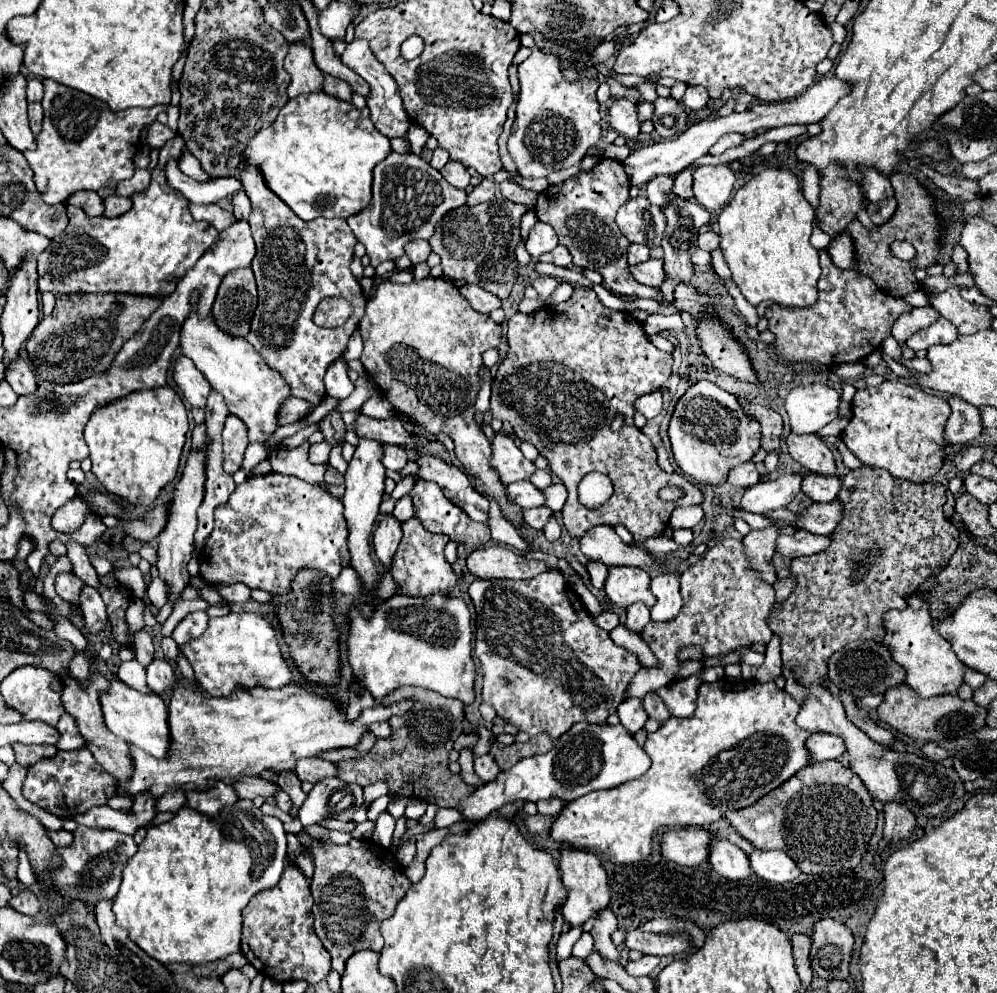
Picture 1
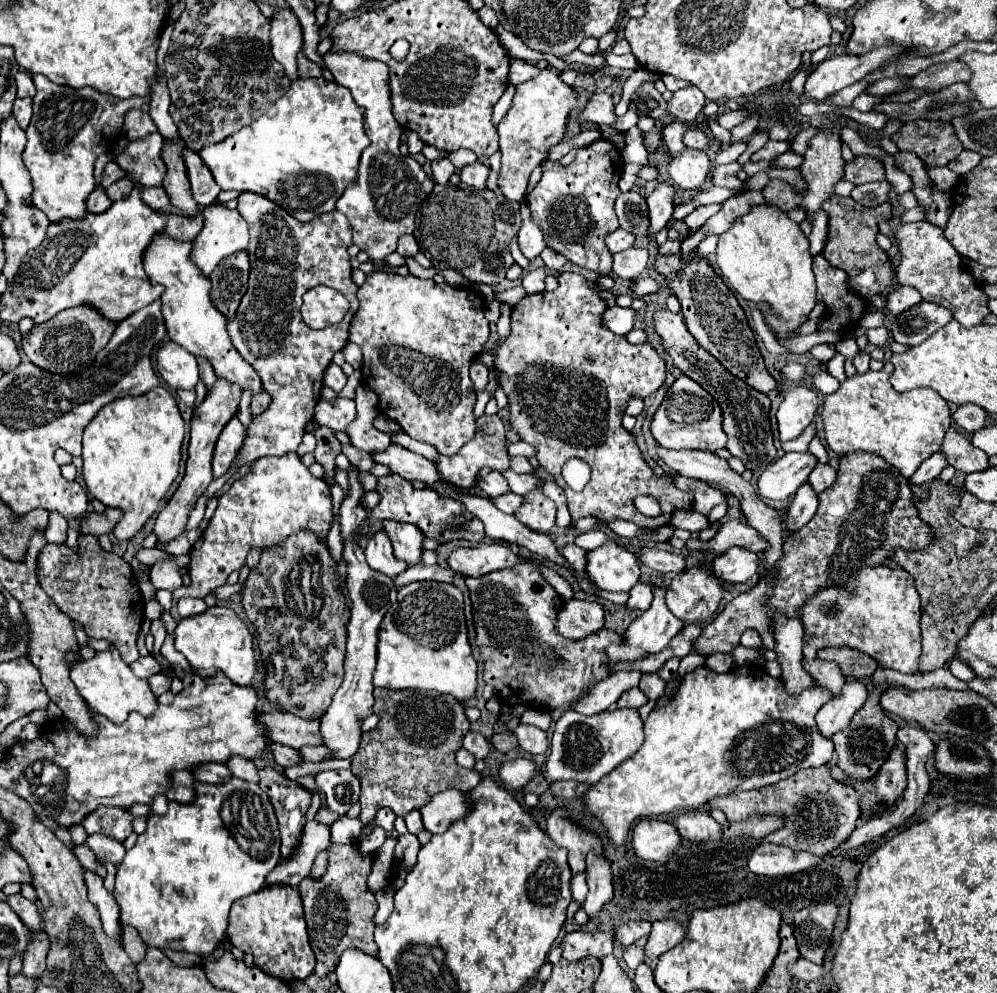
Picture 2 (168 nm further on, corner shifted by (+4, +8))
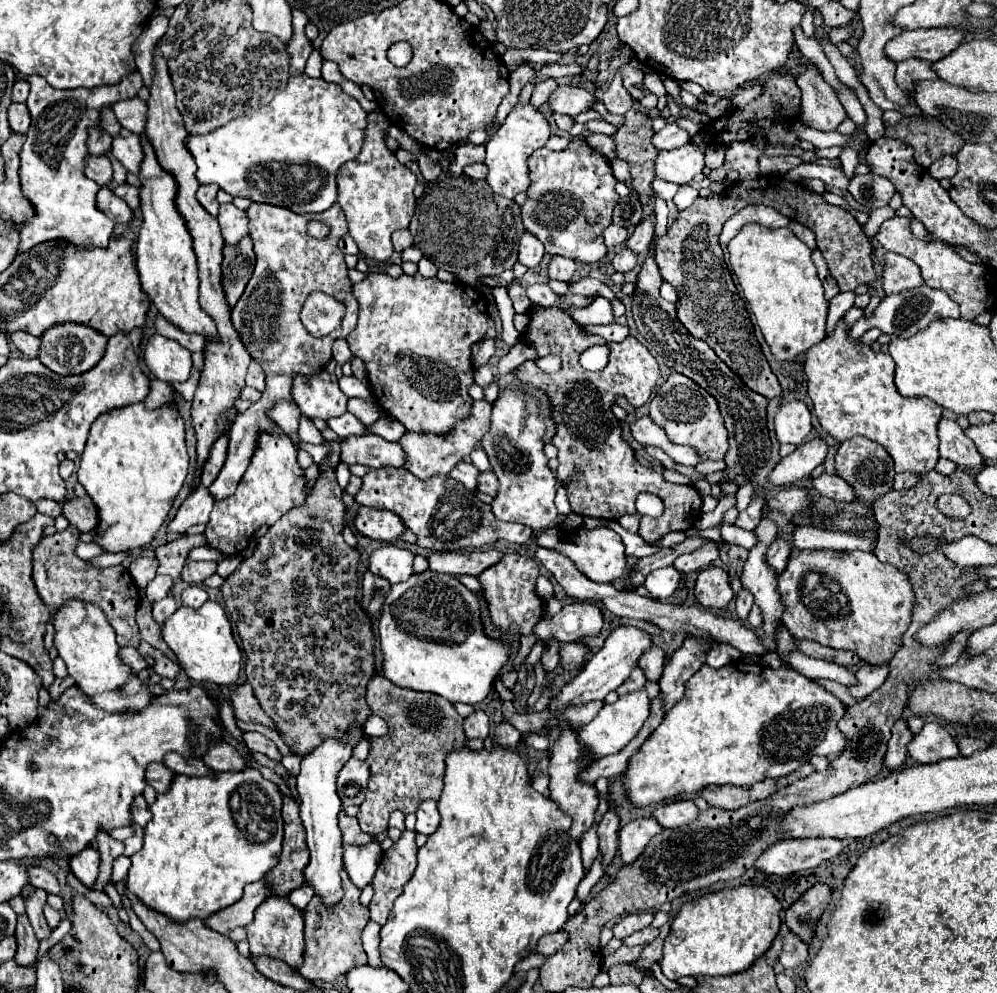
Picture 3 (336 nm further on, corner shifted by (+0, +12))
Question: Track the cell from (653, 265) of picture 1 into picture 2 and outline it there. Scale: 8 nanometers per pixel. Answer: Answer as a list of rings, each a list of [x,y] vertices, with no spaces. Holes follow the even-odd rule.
[[[629,248],[625,252],[613,254],[613,272],[619,278],[625,280],[635,280],[643,274],[643,270],[647,268],[647,248]]]

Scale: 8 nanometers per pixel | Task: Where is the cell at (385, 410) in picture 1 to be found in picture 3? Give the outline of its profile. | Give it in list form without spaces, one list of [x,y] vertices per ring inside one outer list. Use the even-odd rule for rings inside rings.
[[[343,414],[339,418],[331,418],[327,420],[327,426],[341,438],[347,436],[359,436],[359,434],[367,434],[367,428],[353,416],[353,414]]]

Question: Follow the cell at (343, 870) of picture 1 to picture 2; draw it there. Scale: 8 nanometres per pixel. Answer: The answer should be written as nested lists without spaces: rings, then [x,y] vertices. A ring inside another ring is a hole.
[[[331,844],[327,848],[329,862],[327,870],[321,878],[303,878],[299,882],[299,894],[305,908],[305,920],[309,930],[311,948],[317,958],[315,974],[325,976],[335,970],[339,956],[347,948],[359,948],[371,956],[377,956],[377,946],[373,942],[375,922],[373,916],[377,912],[375,892],[369,890],[367,878],[371,874],[375,856],[363,856],[355,844]]]

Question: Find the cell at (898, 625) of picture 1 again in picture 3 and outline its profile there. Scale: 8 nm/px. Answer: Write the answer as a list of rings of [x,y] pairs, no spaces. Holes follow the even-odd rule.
[[[793,550],[787,568],[779,574],[779,594],[785,606],[783,624],[795,638],[851,650],[869,664],[881,664],[895,656],[901,646],[901,636],[911,624],[911,608],[915,602],[913,588],[903,572],[895,572],[895,566],[879,562],[873,552],[861,550]]]

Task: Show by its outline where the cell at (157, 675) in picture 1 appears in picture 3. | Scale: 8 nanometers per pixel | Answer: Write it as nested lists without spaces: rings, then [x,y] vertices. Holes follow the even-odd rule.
[[[119,648],[119,658],[123,660],[123,664],[127,664],[131,668],[133,674],[147,668],[147,664],[145,664],[143,656],[137,652],[137,648]]]

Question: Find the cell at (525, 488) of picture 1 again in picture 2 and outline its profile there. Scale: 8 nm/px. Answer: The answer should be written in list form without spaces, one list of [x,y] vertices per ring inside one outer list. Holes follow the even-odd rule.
[[[489,472],[485,478],[477,478],[477,486],[489,496],[489,498],[495,498],[495,496],[503,496],[509,490],[509,484],[507,480],[503,478],[501,472]]]

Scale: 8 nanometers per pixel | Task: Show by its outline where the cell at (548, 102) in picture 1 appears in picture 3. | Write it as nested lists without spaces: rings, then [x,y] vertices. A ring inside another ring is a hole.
[[[531,104],[515,106],[511,114],[505,118],[503,126],[497,128],[491,138],[485,144],[485,166],[487,174],[485,180],[491,186],[491,190],[503,198],[515,198],[519,192],[525,192],[529,186],[529,174],[527,174],[527,158],[537,150],[543,148],[549,140],[549,122],[545,116],[533,108]]]

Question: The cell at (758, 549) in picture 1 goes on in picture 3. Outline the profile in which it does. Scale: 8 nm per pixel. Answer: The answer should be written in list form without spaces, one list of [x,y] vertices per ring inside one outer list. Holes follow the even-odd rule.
[[[709,566],[705,572],[701,570],[693,590],[695,600],[705,608],[725,608],[733,600],[733,592],[729,592],[727,572],[717,566]]]

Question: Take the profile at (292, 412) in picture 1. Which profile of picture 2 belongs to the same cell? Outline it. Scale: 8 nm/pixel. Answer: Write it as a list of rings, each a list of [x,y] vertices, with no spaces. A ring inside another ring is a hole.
[[[263,390],[263,392],[259,392],[259,394],[253,396],[253,400],[251,400],[251,412],[255,416],[259,416],[259,412],[265,412],[269,408],[269,404],[271,404],[271,394],[267,394]]]

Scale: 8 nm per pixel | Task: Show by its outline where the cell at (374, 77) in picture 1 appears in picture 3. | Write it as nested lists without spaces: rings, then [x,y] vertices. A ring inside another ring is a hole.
[[[369,114],[369,128],[361,154],[339,168],[337,176],[337,204],[343,208],[349,234],[359,250],[373,260],[389,260],[393,254],[391,234],[407,228],[415,210],[413,188],[417,176],[403,164],[397,162],[395,154],[385,146],[389,122],[383,114]]]

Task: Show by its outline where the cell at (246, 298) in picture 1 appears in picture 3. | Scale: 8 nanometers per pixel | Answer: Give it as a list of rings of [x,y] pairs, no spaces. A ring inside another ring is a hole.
[[[245,236],[239,244],[227,244],[223,248],[223,290],[225,290],[225,296],[227,296],[227,302],[233,306],[251,274],[253,274],[253,264],[255,264],[255,252],[253,252],[253,242],[249,236]]]

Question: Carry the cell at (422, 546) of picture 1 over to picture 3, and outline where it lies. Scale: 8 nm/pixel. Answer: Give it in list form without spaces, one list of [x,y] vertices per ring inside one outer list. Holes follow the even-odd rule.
[[[359,506],[353,518],[353,528],[363,536],[369,536],[373,540],[383,540],[383,542],[397,540],[399,534],[405,532],[405,526],[399,520],[399,516],[387,510],[375,510],[367,506]]]

